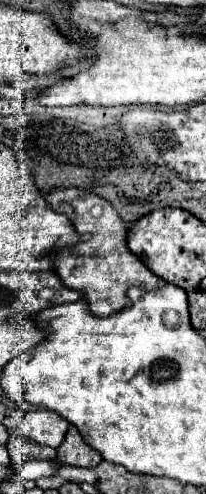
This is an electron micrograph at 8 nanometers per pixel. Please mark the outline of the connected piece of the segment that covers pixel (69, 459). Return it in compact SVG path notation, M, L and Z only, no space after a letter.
M74 425L68 427L68 433L66 433L62 445L58 447L58 457L56 459L62 465L86 467L86 469L96 467L102 461L100 453L84 443L84 439L80 437L80 433L78 433L78 429Z

